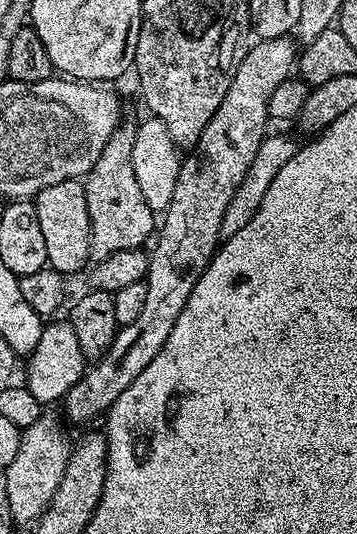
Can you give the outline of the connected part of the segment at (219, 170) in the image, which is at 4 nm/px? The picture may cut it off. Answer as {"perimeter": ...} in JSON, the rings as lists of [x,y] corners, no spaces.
{"perimeter":[[[291,35],[257,39],[249,47],[246,58],[242,58],[230,82],[230,90],[226,90],[226,98],[222,98],[222,106],[214,110],[214,118],[210,118],[206,130],[202,130],[200,141],[189,151],[192,153],[183,157],[174,194],[162,213],[156,245],[154,240],[150,248],[148,274],[143,281],[146,303],[134,322],[117,331],[106,354],[70,386],[62,401],[62,416],[69,425],[84,424],[95,416],[103,417],[118,394],[122,394],[122,390],[154,362],[158,350],[166,346],[166,338],[170,338],[170,330],[174,330],[182,306],[186,306],[194,286],[216,255],[222,240],[222,214],[226,214],[234,190],[238,190],[242,178],[246,178],[246,170],[250,170],[250,162],[254,162],[254,154],[258,154],[258,146],[265,138],[264,127],[270,124],[274,90],[290,79],[297,64],[298,44]]]}

